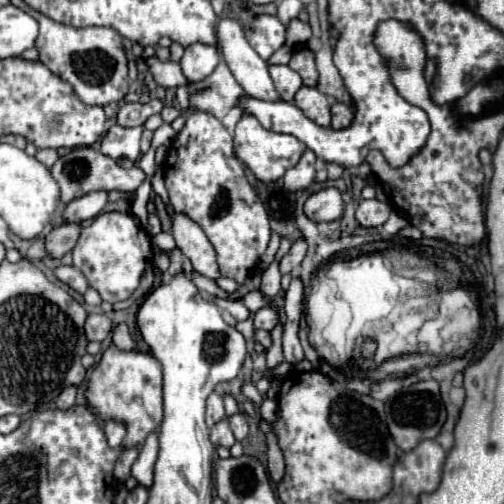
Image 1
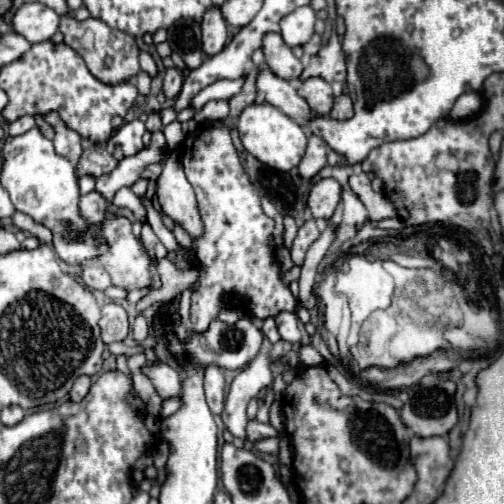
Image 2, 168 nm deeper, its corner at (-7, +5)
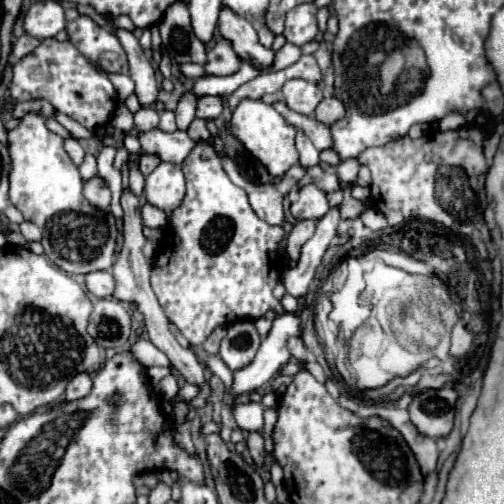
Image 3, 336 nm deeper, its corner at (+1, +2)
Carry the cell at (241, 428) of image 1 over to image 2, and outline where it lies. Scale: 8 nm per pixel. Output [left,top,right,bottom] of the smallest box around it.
[246,420,276,440]

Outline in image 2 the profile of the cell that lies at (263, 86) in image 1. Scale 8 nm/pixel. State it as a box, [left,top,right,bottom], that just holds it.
[256,68,316,122]

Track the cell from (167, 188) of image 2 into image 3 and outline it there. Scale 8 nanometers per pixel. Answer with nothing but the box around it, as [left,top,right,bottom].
[144,163,184,213]

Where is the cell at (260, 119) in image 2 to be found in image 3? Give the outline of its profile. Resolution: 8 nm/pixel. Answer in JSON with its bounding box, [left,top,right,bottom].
[232,99,298,177]

